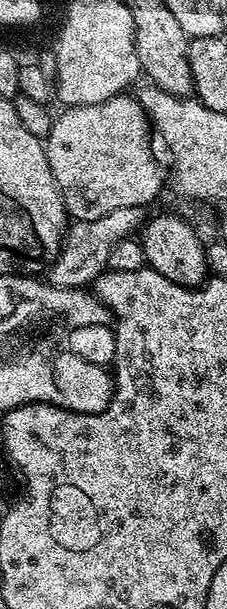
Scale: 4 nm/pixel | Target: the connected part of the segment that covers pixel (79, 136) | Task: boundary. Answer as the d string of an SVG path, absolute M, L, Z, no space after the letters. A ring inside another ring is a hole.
M129 95L113 96L108 101L64 108L63 114L56 116L51 123L49 135L45 138L45 148L49 159L49 171L57 183L67 208L68 218L75 221L92 221L117 211L117 207L144 207L165 189L165 169L155 162L151 154L153 126L147 119L147 112L140 107L138 100Z

